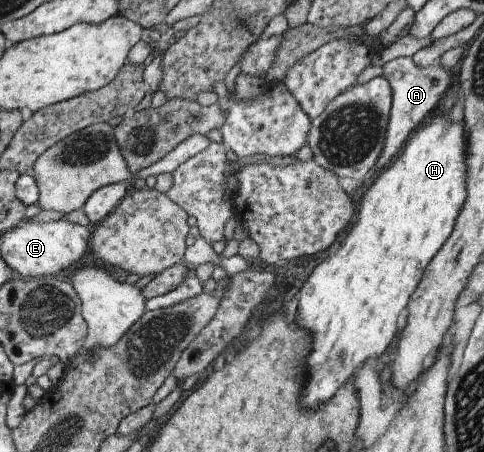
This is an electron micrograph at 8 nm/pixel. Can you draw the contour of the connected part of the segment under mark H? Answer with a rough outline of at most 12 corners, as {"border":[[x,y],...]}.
{"border":[[464,120],[374,175],[299,291],[305,405],[399,327],[467,195]]}

